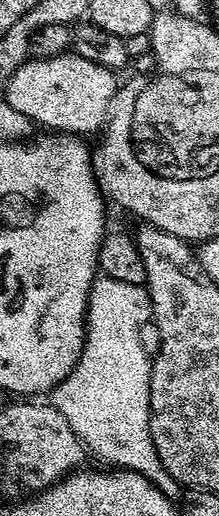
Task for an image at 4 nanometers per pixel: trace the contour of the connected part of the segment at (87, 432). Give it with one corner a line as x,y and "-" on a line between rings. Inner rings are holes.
107,276
93,277
92,286
88,290
88,317
84,328
84,347
80,352
80,359
71,371
51,391
50,402
56,407
56,410
62,412
66,416
66,420
76,435
84,441
85,447
89,451
92,450
101,458
101,463
109,464
114,468
121,468
124,470
134,470
146,476
148,480
153,482
162,493
173,500
179,499
182,494
182,487
180,483
174,480
174,476
170,476
170,472
166,472
166,468
162,464
162,460
158,456
158,452
154,448
154,440
150,436
150,424
148,423
148,373
152,370
152,363
150,361
150,354
144,351
144,338
140,333
144,330
144,325
149,325
152,317
152,301
148,299
147,289
138,283
127,283
126,280
116,278
109,278

